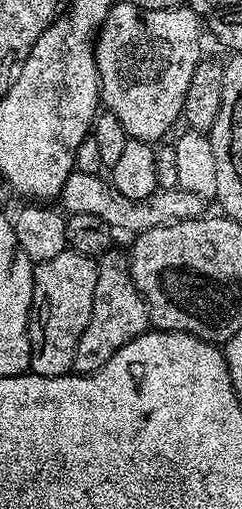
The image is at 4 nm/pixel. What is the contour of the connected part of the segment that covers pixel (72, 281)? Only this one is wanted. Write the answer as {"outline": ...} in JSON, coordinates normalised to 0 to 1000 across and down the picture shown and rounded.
{"outline":[[[264,491],[215,513],[140,528],[140,582],[124,601],[124,719],[149,737],[269,737],[306,719],[331,654],[364,646],[380,623],[380,583],[397,583],[401,515],[376,503]]]}

